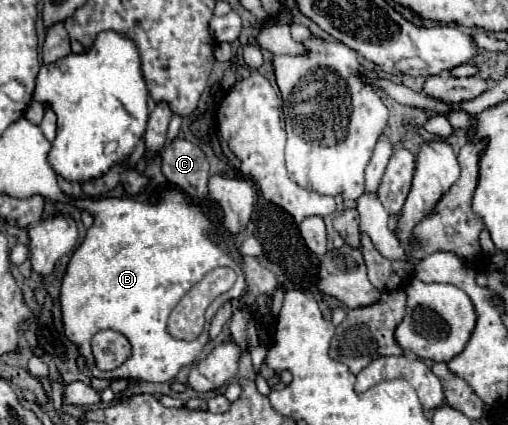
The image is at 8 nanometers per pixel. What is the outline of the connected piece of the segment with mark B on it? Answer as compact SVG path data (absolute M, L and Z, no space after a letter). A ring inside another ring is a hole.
M167 187L159 193L157 203L139 203L133 199L85 199L83 211L89 211L93 215L93 225L87 231L87 237L73 253L67 273L63 277L61 285L61 313L63 313L63 327L65 335L79 345L83 357L87 359L87 367L91 369L93 377L101 379L143 379L153 383L165 383L171 381L181 367L189 367L195 357L203 351L203 347L209 341L209 321L213 313L229 299L239 299L247 291L245 275L241 275L241 265L233 255L229 255L225 249L221 249L213 241L213 231L217 231L219 217L205 205L205 203L193 203L181 189ZM217 267L231 267L237 273L235 285L219 295L205 311L205 329L195 341L179 341L173 339L167 333L167 319L173 307L181 301L181 297L199 283L209 271ZM101 329L113 329L123 333L131 343L131 356L120 367L112 371L99 371L91 353L91 337Z

